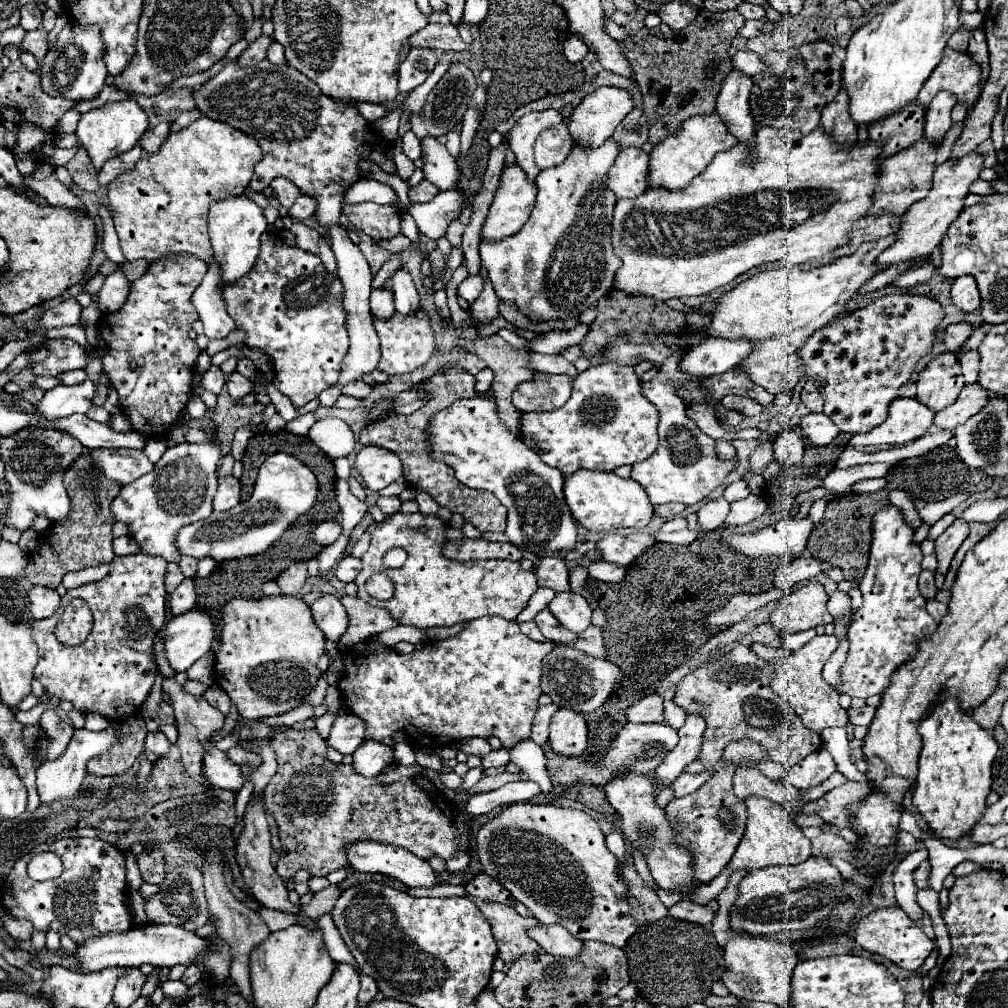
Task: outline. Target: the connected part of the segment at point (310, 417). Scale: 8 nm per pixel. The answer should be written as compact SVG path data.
M306 413L306 415L302 415L302 417L296 417L296 419L288 421L288 423L286 423L286 429L290 429L290 431L296 433L296 435L306 435L308 429L310 429L314 423L316 423L314 413Z

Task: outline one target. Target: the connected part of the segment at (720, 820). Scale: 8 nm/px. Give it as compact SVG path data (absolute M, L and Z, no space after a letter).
M750 739L730 741L722 755L724 755L724 761L728 761L728 765L724 765L720 771L714 771L714 775L692 795L674 797L666 805L672 827L676 829L674 841L688 847L694 853L694 859L698 859L694 877L700 883L710 883L716 875L720 875L720 871L732 859L732 855L744 835L746 805L734 793L734 787L732 787L734 771L738 769L738 765L744 765L744 763L756 765L756 763L768 759L768 751L764 747L760 747L756 741L750 743Z

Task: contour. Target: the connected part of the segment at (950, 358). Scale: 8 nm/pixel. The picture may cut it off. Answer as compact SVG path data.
M978 327L964 345L960 345L956 351L946 351L934 357L926 369L920 371L920 377L916 381L918 393L916 399L930 407L932 411L940 411L954 403L958 393L964 387L964 377L960 371L960 353L966 349L976 349L980 339L984 339L986 329Z

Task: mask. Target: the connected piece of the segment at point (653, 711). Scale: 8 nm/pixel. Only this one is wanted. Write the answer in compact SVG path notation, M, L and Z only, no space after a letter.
M656 693L646 695L644 699L636 701L628 709L626 719L630 723L662 723L664 721L664 699Z

